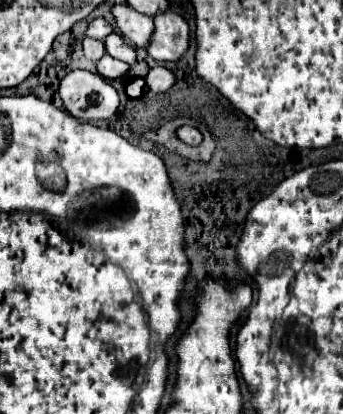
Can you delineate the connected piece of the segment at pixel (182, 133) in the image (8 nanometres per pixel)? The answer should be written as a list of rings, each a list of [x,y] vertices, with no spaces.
[[[188,125],[178,127],[178,129],[176,129],[176,137],[178,137],[182,143],[186,143],[186,145],[198,145],[198,143],[202,141],[200,131],[194,129],[194,127],[188,127]]]

